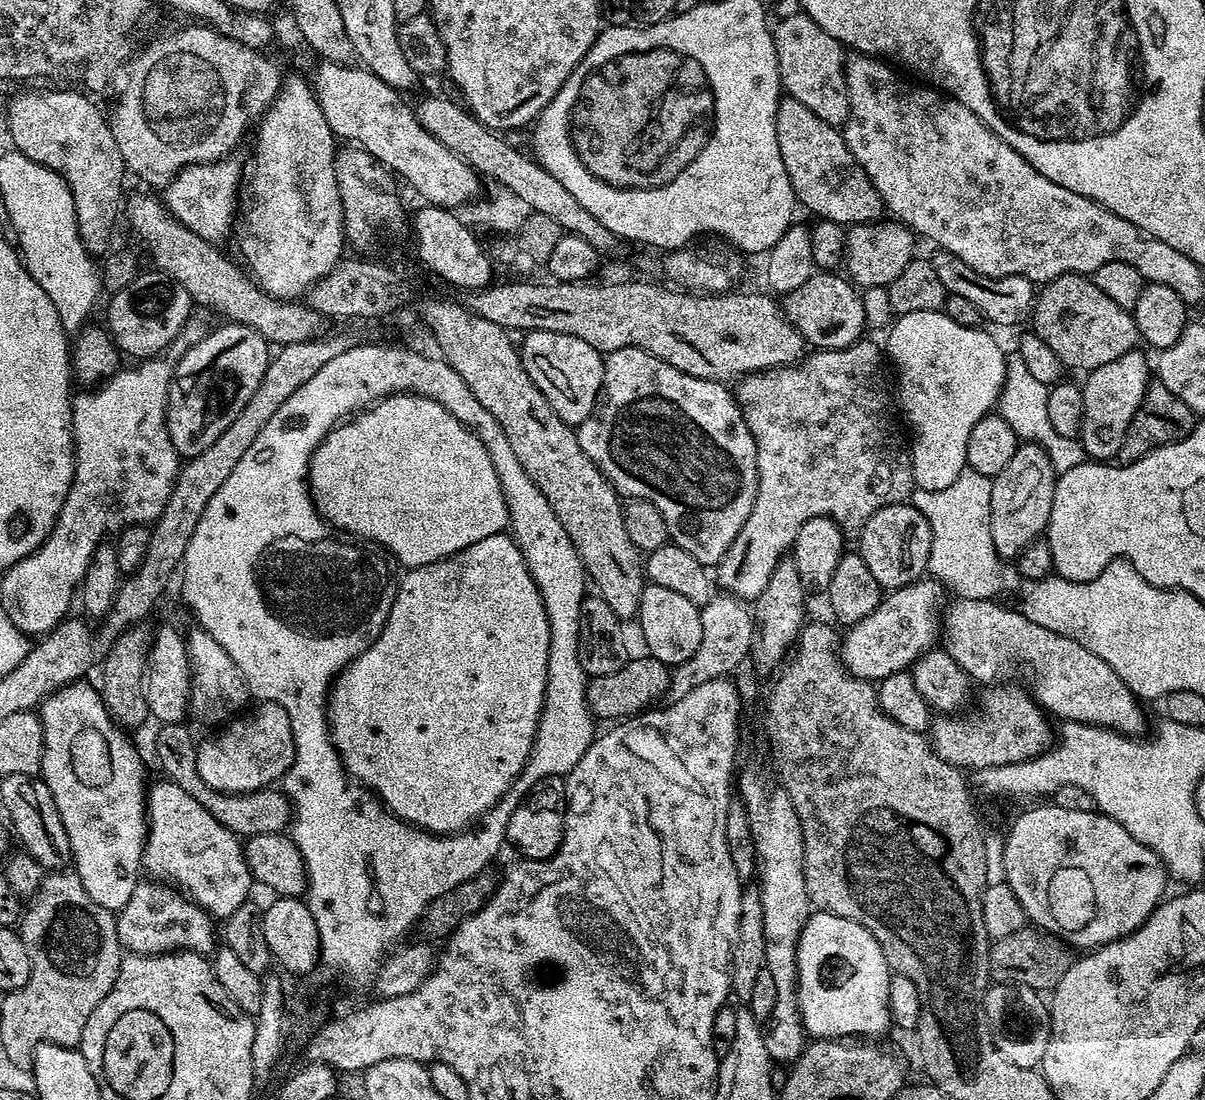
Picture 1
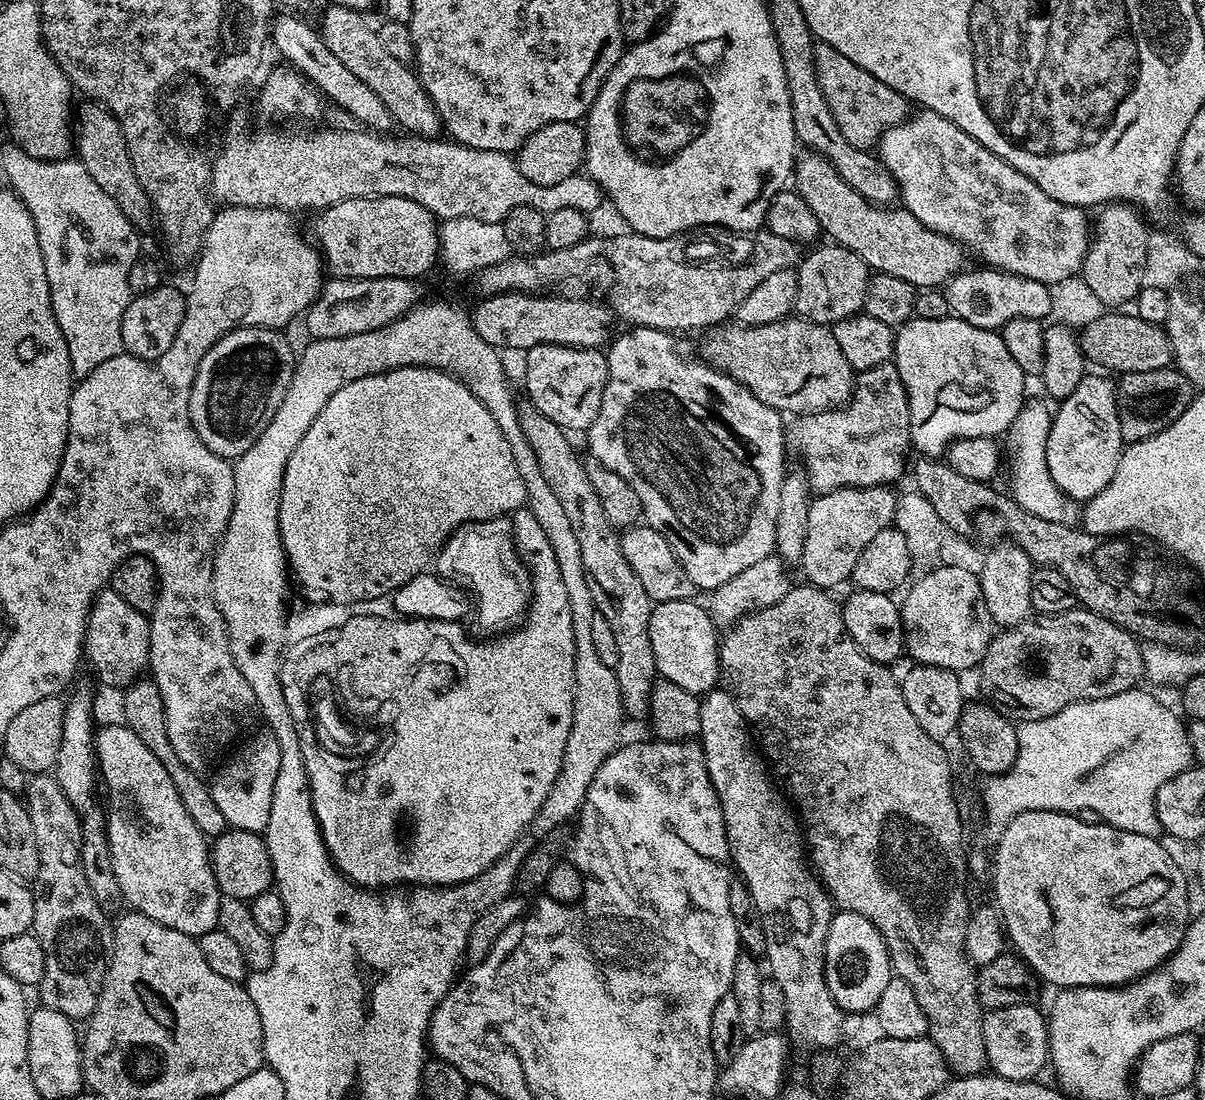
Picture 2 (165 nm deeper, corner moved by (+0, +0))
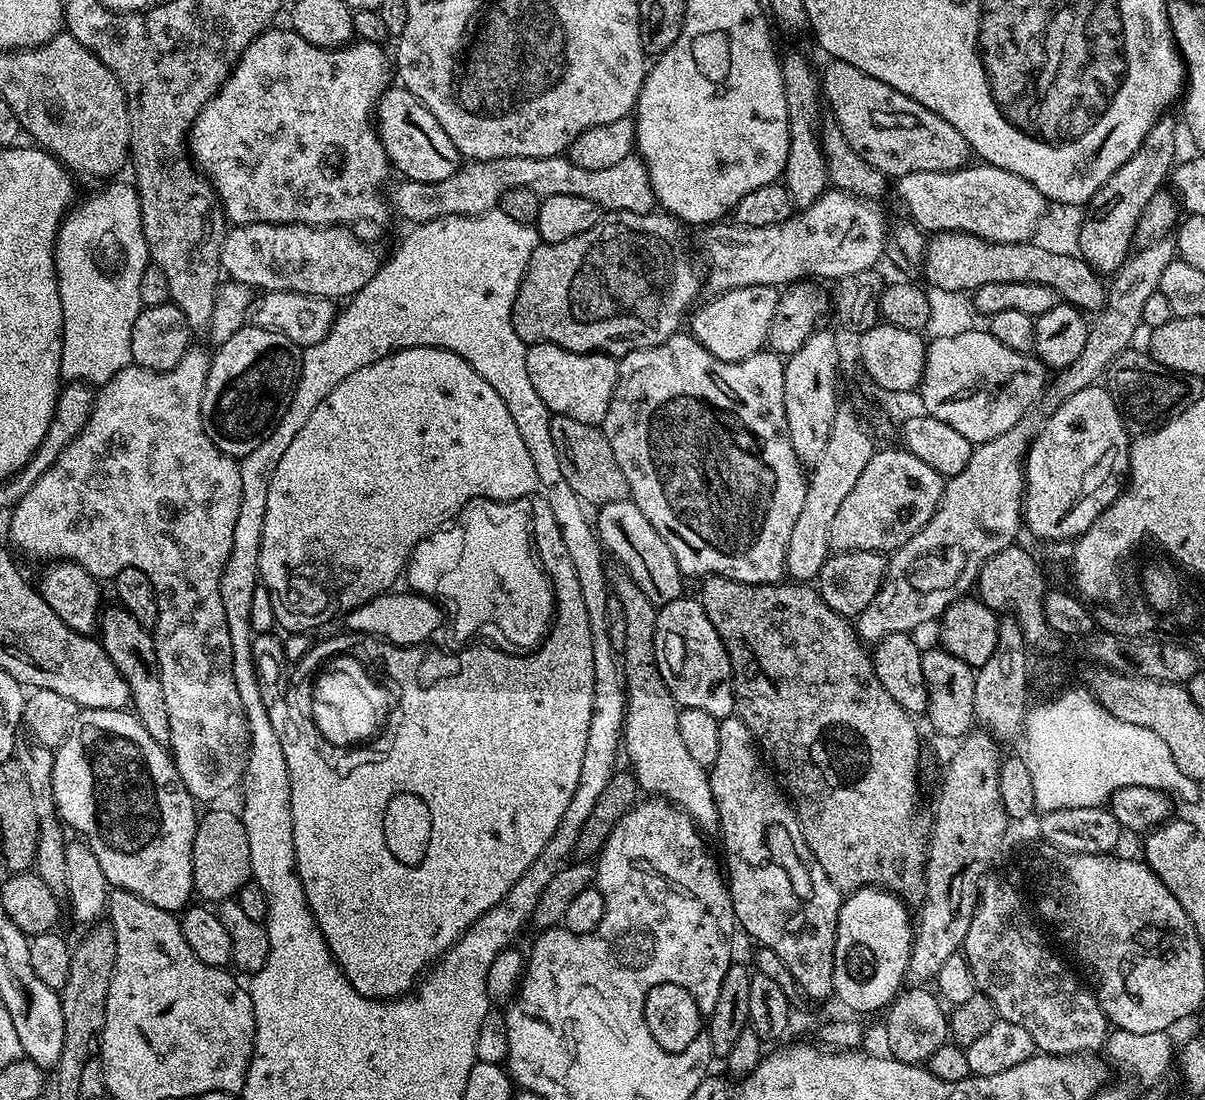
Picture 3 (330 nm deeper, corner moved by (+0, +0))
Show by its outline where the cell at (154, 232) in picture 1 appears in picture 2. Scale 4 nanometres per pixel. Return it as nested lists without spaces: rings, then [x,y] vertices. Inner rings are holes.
[[[84,102],[74,112],[74,152],[82,166],[86,166],[86,174],[110,194],[122,206],[126,218],[130,218],[132,225],[138,230],[144,230],[148,220],[153,219],[152,204],[148,200],[146,190],[138,182],[134,174],[134,166],[130,162],[130,150],[126,150],[126,138],[122,134],[122,126],[110,114],[103,104]]]

